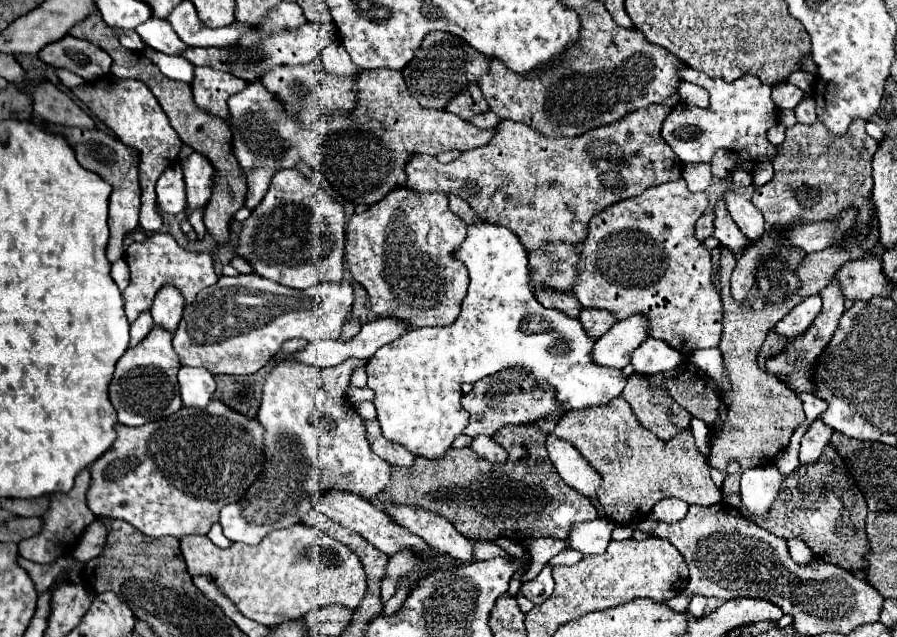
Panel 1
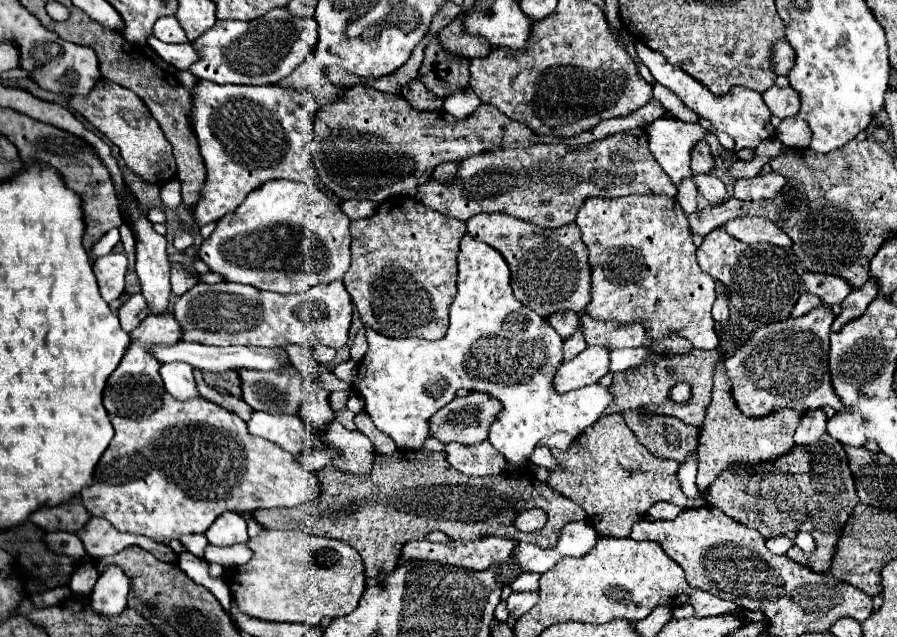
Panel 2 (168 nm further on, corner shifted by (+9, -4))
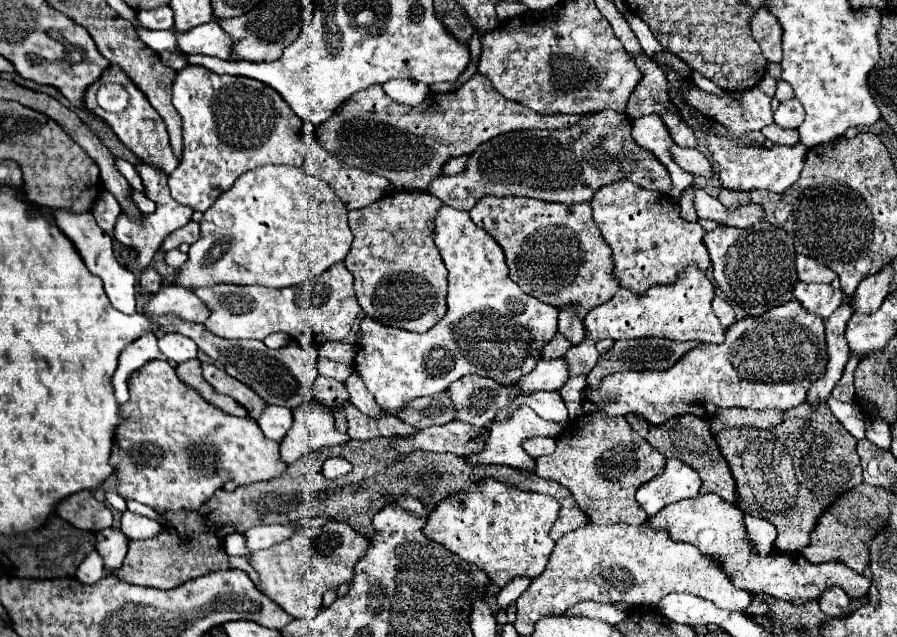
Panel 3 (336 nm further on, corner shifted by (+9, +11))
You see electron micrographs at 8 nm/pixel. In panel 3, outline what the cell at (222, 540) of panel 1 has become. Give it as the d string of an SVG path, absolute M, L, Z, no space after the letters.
M261 525L261 527L253 527L245 533L247 539L247 547L251 551L259 551L259 549L269 549L275 543L281 543L285 539L289 539L293 535L295 527L291 525Z

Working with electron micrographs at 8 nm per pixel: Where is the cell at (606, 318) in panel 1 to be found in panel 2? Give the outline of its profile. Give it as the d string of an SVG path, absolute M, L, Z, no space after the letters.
M579 324L577 332L569 338L565 338L565 346L563 346L563 352L565 352L565 360L577 356L579 352L583 352L587 348L587 342L585 342L585 332L583 332L583 326Z

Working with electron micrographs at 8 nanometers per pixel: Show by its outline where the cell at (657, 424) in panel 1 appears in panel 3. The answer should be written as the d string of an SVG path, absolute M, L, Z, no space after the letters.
M627 417L629 425L633 427L633 431L637 431L643 439L647 439L665 459L679 459L685 465L689 465L691 469L695 469L701 477L701 493L715 493L721 499L725 499L727 503L737 505L737 487L735 487L735 479L729 471L729 463L725 461L725 457L719 451L719 445L715 441L715 437L709 431L709 421L701 419L701 417L673 417L673 421L667 421L665 425L659 425L657 429L653 429L653 425L649 425L647 421L641 421L641 417Z

